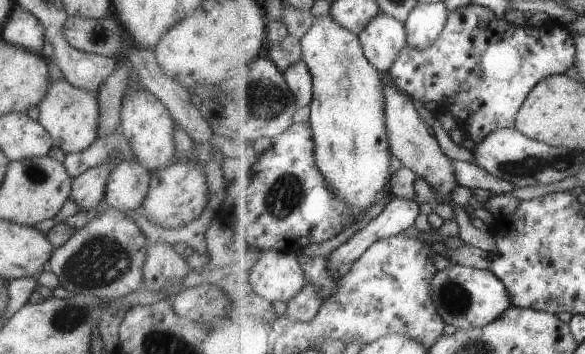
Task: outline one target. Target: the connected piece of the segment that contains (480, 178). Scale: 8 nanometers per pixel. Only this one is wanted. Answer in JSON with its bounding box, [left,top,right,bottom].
[454,161,517,195]

